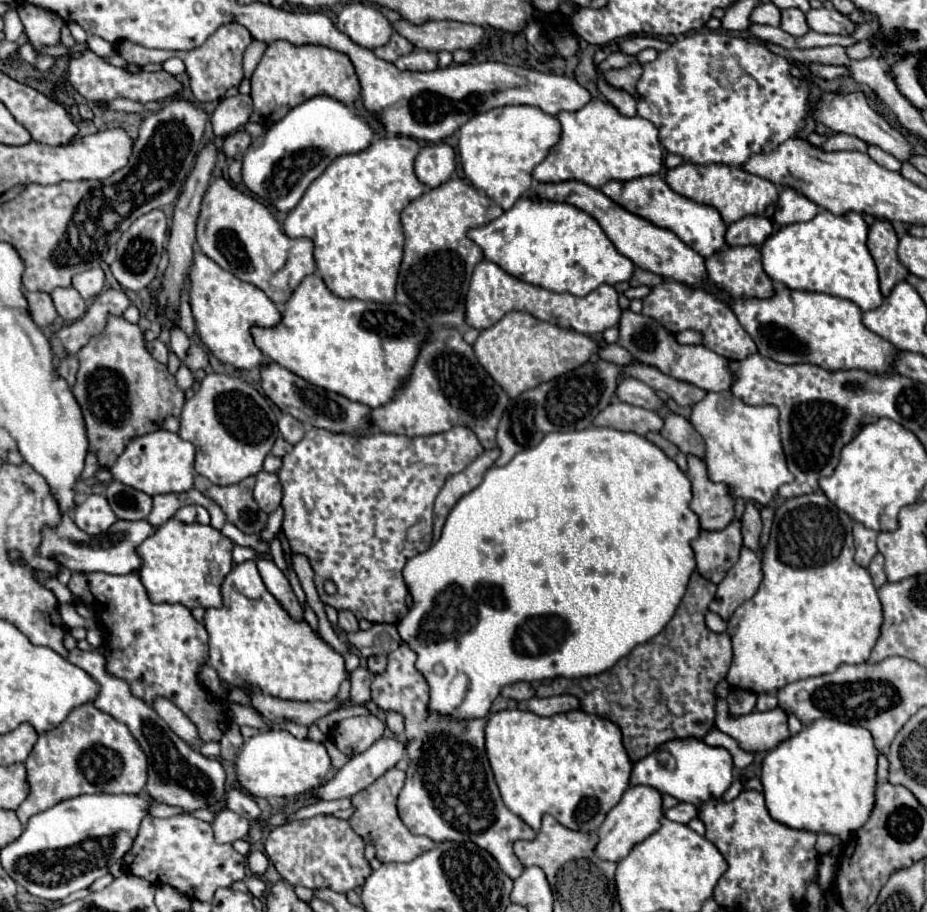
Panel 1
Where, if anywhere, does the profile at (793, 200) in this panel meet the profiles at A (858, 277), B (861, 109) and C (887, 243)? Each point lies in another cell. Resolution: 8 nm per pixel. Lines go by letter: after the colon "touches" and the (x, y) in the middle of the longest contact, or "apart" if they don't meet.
A: touches (800, 221)
B: apart
C: apart

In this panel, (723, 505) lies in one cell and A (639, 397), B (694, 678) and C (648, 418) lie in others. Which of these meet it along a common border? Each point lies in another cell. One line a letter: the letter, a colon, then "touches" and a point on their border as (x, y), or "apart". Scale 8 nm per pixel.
A: apart
B: apart
C: apart

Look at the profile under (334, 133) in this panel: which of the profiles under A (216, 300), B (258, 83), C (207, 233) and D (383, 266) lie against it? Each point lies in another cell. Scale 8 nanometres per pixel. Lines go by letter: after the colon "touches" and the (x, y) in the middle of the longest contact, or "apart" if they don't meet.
A: apart
B: touches (307, 100)
C: touches (258, 198)
D: touches (324, 171)

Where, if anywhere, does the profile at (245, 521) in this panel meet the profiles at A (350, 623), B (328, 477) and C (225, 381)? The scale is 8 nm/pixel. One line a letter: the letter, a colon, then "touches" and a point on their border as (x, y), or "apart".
A: apart
B: apart
C: touches (221, 484)

